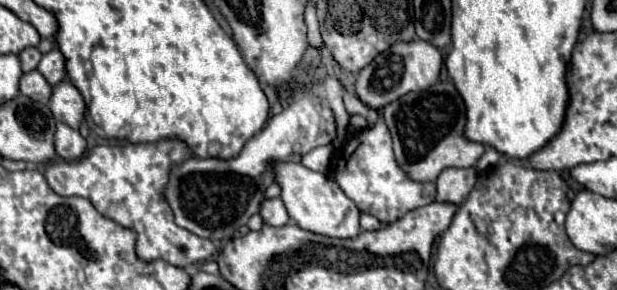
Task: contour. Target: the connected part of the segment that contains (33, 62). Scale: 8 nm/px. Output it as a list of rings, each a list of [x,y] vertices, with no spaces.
[[[27,48],[19,54],[19,60],[21,60],[21,68],[25,74],[33,72],[33,70],[37,70],[37,64],[41,60],[41,52],[37,48]]]

